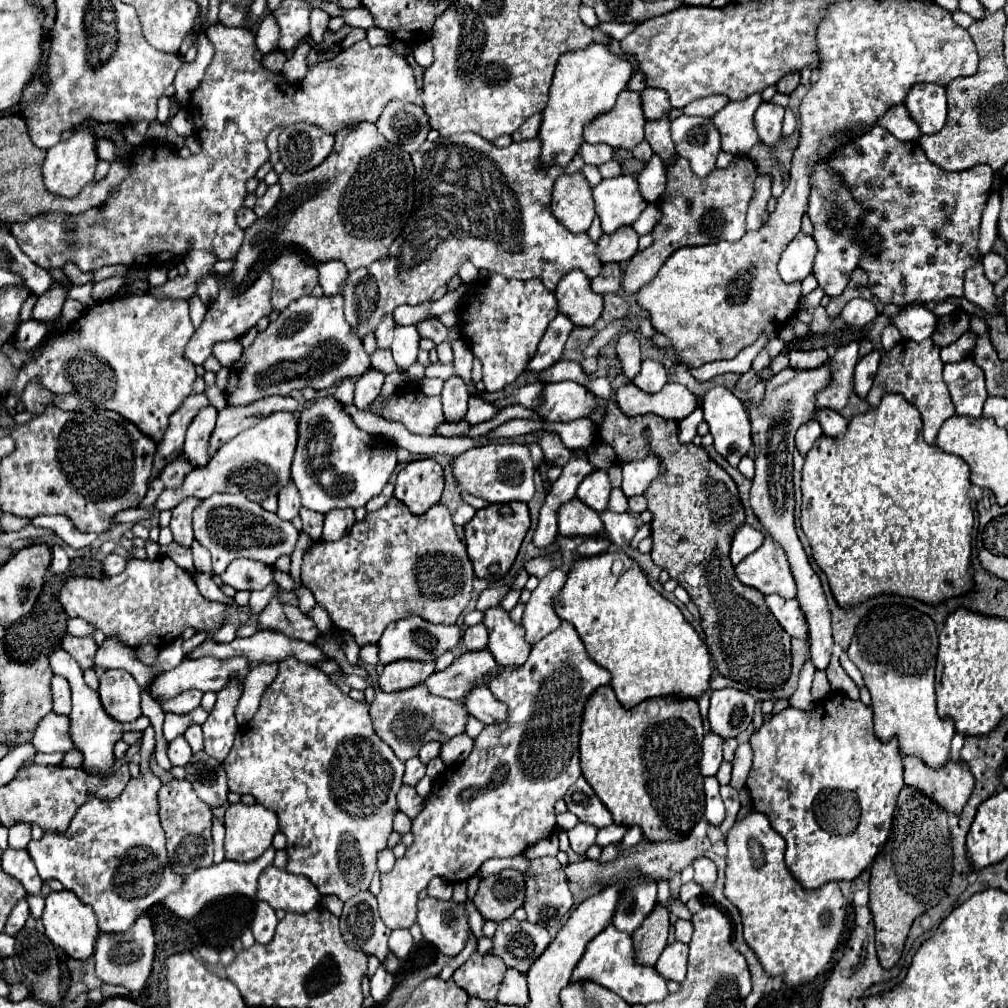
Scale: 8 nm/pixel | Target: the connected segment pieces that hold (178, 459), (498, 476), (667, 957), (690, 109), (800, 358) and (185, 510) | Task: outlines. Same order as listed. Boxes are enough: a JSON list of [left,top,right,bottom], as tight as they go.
[[159,454,193,488],[451,444,535,504],[657,942,689,982],[683,98,729,118],[789,348,829,370],[171,498,199,547]]

